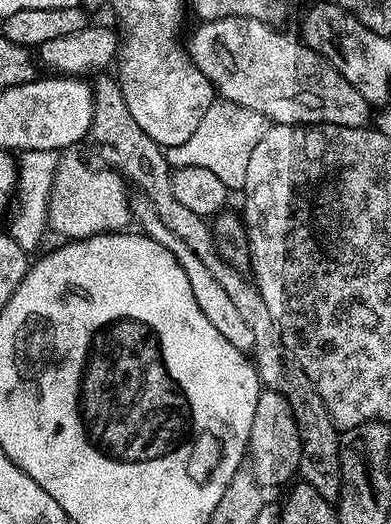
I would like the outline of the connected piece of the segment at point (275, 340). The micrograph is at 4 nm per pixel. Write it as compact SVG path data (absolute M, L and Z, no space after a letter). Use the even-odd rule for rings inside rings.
M101 73L92 80L93 89L93 116L89 125L88 142L93 142L97 155L102 159L102 164L108 165L116 171L124 180L137 186L136 190L149 198L155 213L159 213L159 221L171 229L203 261L203 266L219 281L219 286L231 297L238 312L247 321L252 336L255 337L255 345L251 352L253 366L257 369L257 376L268 390L279 393L287 405L291 405L291 413L295 413L295 425L299 425L299 437L301 438L301 469L300 478L319 493L319 497L335 501L341 495L341 441L339 428L329 416L327 405L323 397L315 389L315 385L303 373L303 369L292 355L286 352L283 345L283 337L279 333L279 325L275 325L275 317L271 317L271 309L267 309L267 301L257 292L257 285L252 278L247 277L242 268L234 267L228 263L217 250L217 242L211 230L210 224L204 218L184 205L175 201L175 193L171 193L171 168L166 152L153 140L139 129L129 119L127 101L123 101L123 93L116 78L112 74ZM120 119L125 124L120 123Z

